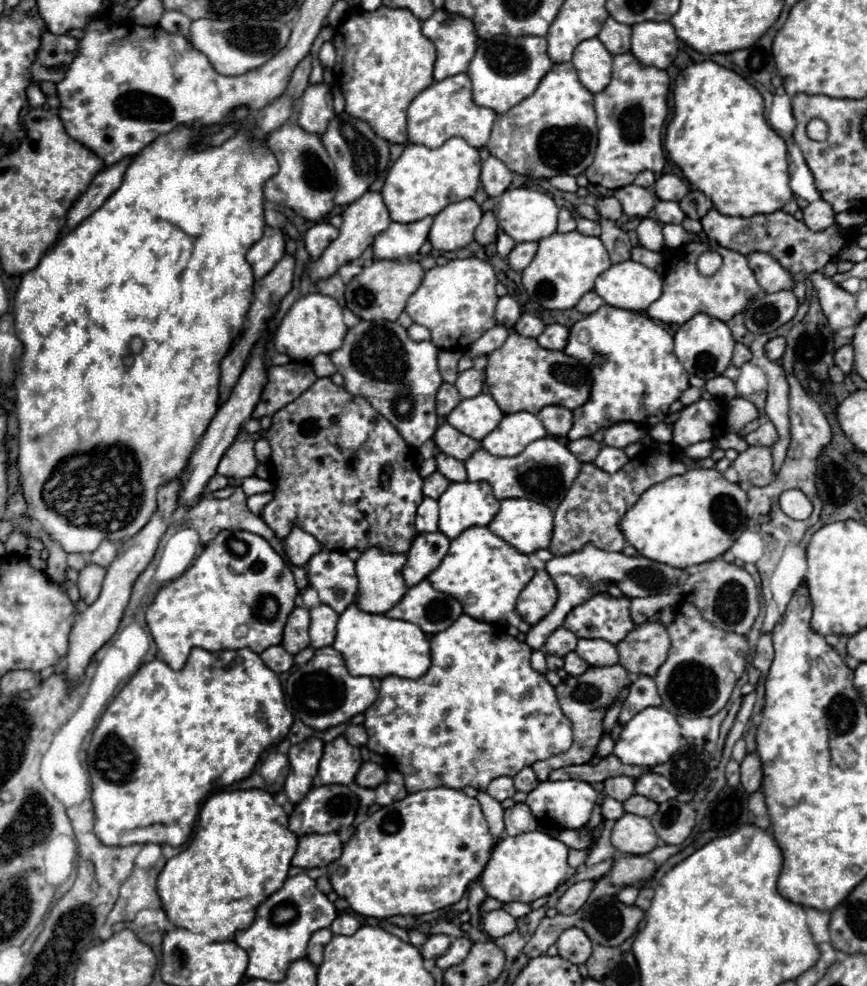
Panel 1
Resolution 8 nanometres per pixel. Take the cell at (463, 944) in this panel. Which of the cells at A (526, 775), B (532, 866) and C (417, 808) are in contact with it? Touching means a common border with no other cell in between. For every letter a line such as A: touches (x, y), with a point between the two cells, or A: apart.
A: apart
B: apart
C: apart

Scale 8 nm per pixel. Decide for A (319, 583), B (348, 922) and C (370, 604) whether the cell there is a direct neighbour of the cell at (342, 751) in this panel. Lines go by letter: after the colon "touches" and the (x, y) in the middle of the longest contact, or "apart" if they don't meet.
A: apart
B: apart
C: apart

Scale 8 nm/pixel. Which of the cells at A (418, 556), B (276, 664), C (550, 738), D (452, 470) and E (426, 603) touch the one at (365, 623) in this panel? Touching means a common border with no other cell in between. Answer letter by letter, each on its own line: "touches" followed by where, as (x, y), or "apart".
A: apart
B: apart
C: touches (418, 676)
D: apart
E: touches (409, 622)

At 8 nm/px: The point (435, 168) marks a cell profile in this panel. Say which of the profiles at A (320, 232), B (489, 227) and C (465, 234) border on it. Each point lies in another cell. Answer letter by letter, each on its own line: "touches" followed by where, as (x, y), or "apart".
A: apart
B: apart
C: touches (452, 202)

